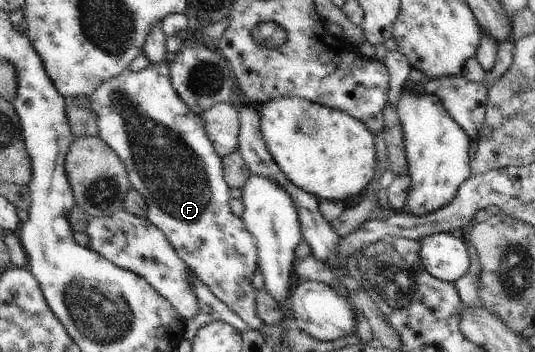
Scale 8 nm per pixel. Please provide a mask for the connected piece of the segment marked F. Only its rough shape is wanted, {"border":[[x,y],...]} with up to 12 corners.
{"border":[[169,63],[85,98],[146,218],[250,330],[256,238]]}

